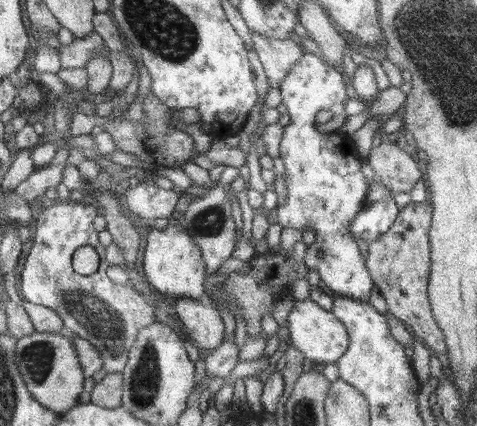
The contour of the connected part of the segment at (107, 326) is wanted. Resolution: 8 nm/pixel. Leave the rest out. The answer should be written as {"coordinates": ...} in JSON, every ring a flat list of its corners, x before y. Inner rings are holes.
{"coordinates":[[57,201,44,211,36,212,32,224,36,233,20,274,22,296,28,302,54,310,64,327,90,342,102,357,103,368,108,373,122,373,140,329,154,324,156,316,149,299,130,284,116,283,106,275,109,265,105,259,105,246,99,243,99,233,93,224,98,214,93,203,68,204,65,201],[86,245,93,246,100,257,99,269,90,276,78,274,71,263,74,251]]}

